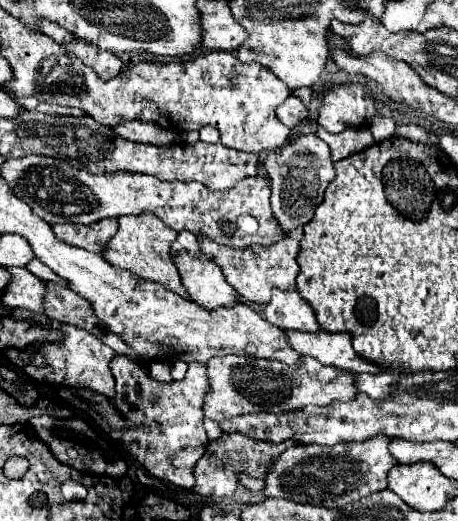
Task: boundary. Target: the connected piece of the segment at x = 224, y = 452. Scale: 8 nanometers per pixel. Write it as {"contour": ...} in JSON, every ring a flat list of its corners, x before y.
{"contour":[[226,432,218,440,212,440,206,448,206,454,198,460,194,466,194,486,190,488,192,494,202,496,202,498,228,498,236,492,240,484,240,474,254,476,254,478,264,478,270,468,274,468,274,460,290,446,298,446,296,440,284,440,280,444,274,442,260,442,256,438,238,434,238,432]]}

